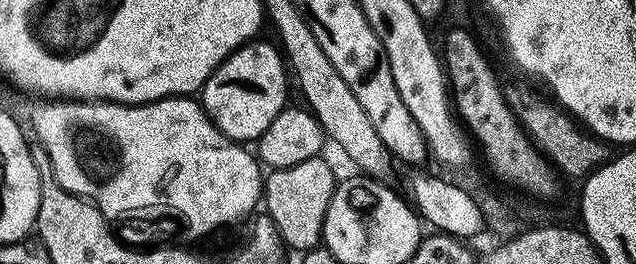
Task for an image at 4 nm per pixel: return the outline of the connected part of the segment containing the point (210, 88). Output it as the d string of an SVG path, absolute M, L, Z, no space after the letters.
M263 38L242 44L215 67L215 72L202 86L203 109L230 140L258 141L259 136L269 130L269 122L273 122L273 118L277 118L277 114L288 107L289 72L280 49L272 44L266 44Z

